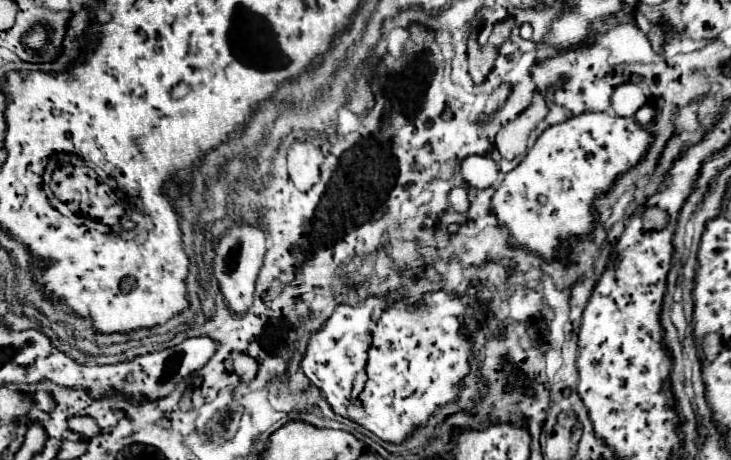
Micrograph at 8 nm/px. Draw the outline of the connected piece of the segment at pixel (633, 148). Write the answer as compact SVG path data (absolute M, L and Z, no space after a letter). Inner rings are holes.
M583 113L551 125L527 157L505 175L503 185L493 195L493 215L509 227L517 245L543 259L553 259L561 239L587 235L593 229L593 199L609 191L615 177L641 159L649 141L653 141L651 133L639 131L635 119L607 113ZM539 195L547 197L545 205L539 205Z

